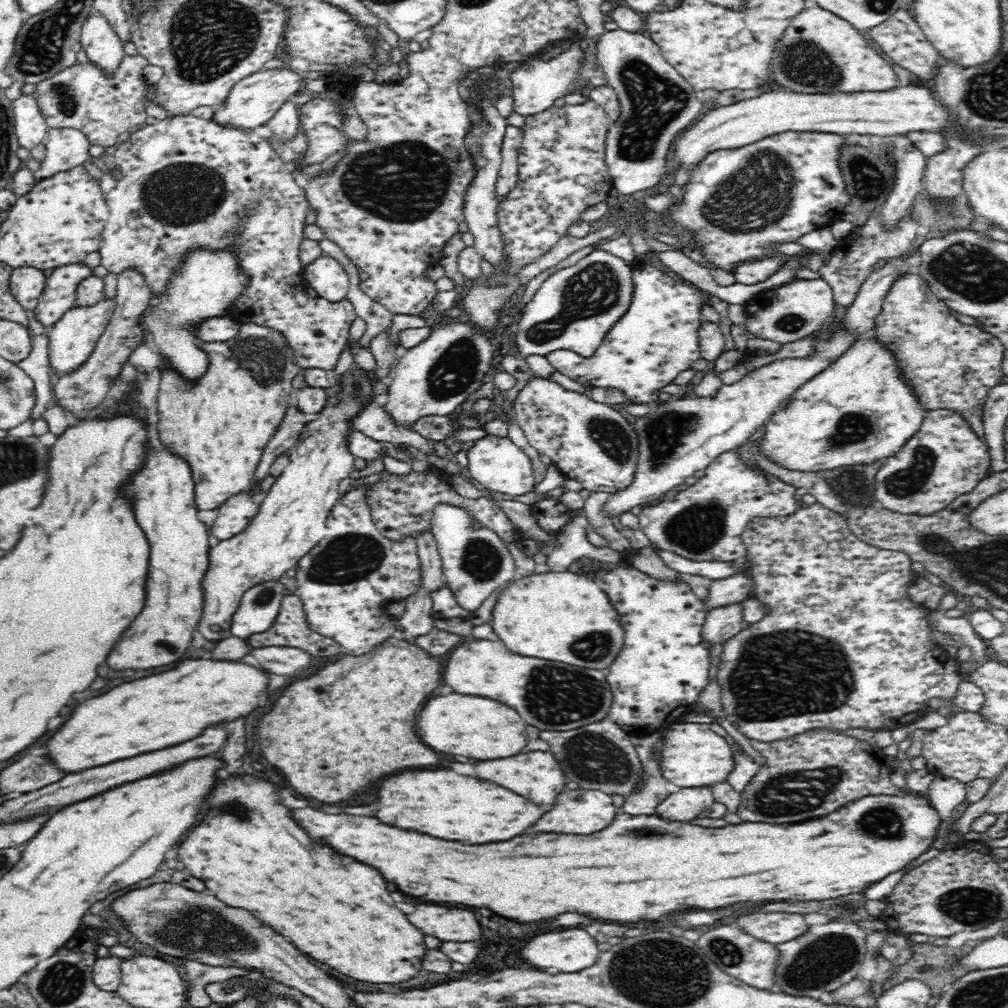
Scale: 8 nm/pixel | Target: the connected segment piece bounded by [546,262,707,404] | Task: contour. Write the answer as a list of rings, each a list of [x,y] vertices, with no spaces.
[[[634,262],[632,270],[634,270],[636,292],[633,294],[630,308],[606,333],[606,338],[598,346],[596,352],[586,358],[573,350],[556,350],[548,352],[546,358],[553,370],[565,374],[585,387],[586,390],[614,388],[622,392],[630,404],[648,404],[649,402],[658,402],[660,390],[672,384],[680,372],[691,368],[690,364],[701,357],[698,328],[703,322],[700,320],[700,307],[704,306],[707,301],[699,290],[695,290],[688,284],[674,282],[662,270],[654,268],[654,266]]]

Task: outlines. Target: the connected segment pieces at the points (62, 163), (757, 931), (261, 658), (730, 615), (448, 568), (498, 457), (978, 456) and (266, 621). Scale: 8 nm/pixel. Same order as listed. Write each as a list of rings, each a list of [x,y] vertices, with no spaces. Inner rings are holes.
[[[73,128],[49,129],[45,138],[45,160],[34,172],[37,179],[46,179],[57,172],[75,169],[87,162],[93,162],[88,156],[90,143],[86,135]]]
[[[756,912],[756,914],[748,914],[748,916],[740,918],[734,926],[742,928],[744,932],[758,940],[779,945],[801,937],[810,925],[802,914]]]
[[[264,647],[252,648],[252,658],[256,658],[256,664],[272,674],[282,676],[294,676],[302,672],[302,666],[306,668],[310,664],[311,656],[306,651],[292,647]]]
[[[740,603],[708,611],[702,624],[702,639],[711,645],[722,644],[742,630]]]
[[[440,502],[434,506],[430,530],[442,559],[445,581],[462,608],[480,608],[492,592],[499,591],[500,586],[517,577],[514,558],[505,542],[492,529],[472,519],[469,510],[455,504]]]
[[[486,431],[486,436],[474,440],[473,444],[466,450],[468,459],[468,476],[472,477],[480,488],[490,492],[500,492],[500,494],[509,494],[510,496],[518,496],[519,494],[526,494],[532,492],[534,485],[537,483],[532,474],[532,463],[530,457],[514,442],[511,437],[498,436]]]
[[[949,408],[926,410],[920,430],[909,438],[902,448],[881,461],[882,468],[874,476],[874,502],[880,506],[905,515],[934,514],[946,508],[960,494],[970,492],[992,472],[988,445],[972,430],[964,415]]]
[[[265,580],[244,592],[237,608],[238,612],[232,618],[232,636],[248,640],[252,634],[266,632],[278,616],[282,598],[286,593],[285,586],[279,580]]]

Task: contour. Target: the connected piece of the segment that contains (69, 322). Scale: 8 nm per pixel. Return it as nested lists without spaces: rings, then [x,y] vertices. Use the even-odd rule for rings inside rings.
[[[102,299],[98,304],[88,308],[74,306],[48,329],[48,361],[50,361],[52,376],[77,371],[90,358],[100,335],[104,332],[106,325],[110,323],[115,310],[114,306],[116,306],[115,300],[106,299]]]

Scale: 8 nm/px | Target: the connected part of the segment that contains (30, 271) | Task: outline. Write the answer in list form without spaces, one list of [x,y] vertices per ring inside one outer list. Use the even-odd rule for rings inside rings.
[[[33,267],[16,268],[11,273],[10,293],[26,311],[35,311],[47,278]]]

